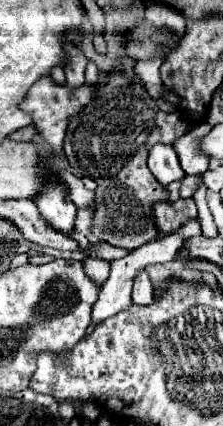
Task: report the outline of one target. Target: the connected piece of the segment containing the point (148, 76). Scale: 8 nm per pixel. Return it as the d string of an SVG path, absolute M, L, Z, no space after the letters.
M148 60L142 64L136 64L136 74L142 78L142 82L146 84L150 96L156 100L156 96L160 96L162 92L162 80L160 80L160 60Z

